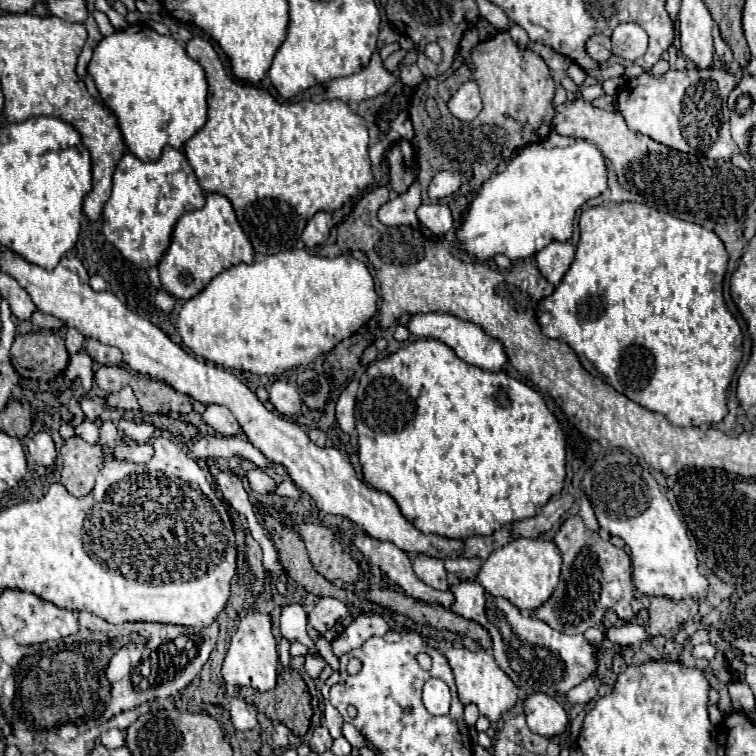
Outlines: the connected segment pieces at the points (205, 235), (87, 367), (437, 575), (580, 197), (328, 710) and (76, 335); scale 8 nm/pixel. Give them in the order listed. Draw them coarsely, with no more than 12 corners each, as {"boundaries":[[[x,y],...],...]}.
{"boundaries":[[[205,194],[183,214],[157,270],[189,300],[253,262],[231,202]],[[87,354],[71,358],[63,376],[81,378],[83,386],[92,386],[93,370]],[[417,556],[413,570],[431,588],[447,590],[441,558]],[[529,144],[455,230],[477,260],[567,242],[607,190],[599,148]],[[325,702],[325,726],[333,738],[341,736],[343,718]],[[67,328],[65,344],[69,354],[77,354],[85,336],[77,328]]]}

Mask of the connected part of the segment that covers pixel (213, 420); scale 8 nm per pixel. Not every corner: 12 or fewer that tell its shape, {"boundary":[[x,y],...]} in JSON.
{"boundary":[[209,404],[201,416],[215,432],[235,436],[235,416],[221,404]]}

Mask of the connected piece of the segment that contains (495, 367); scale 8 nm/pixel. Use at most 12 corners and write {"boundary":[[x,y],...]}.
{"boundary":[[415,314],[407,328],[461,360],[499,372],[501,340],[451,314]]}

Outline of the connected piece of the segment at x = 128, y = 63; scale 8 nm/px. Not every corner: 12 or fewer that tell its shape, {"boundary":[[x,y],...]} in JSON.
{"boundary":[[145,24],[87,72],[129,152],[157,160],[207,120],[207,80]]}

